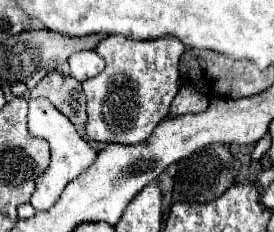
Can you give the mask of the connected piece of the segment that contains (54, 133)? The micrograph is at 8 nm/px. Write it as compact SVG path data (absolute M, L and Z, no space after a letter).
M30 99L28 105L30 105L28 131L34 137L46 139L50 143L50 153L52 153L50 167L48 167L48 171L44 171L36 179L36 191L34 191L32 199L30 199L30 205L36 211L46 211L46 209L50 209L56 203L56 199L60 197L60 193L66 187L66 183L72 177L78 177L82 171L86 171L90 167L92 159L96 157L96 149L78 135L76 127L56 107L52 107L52 103L48 99Z

